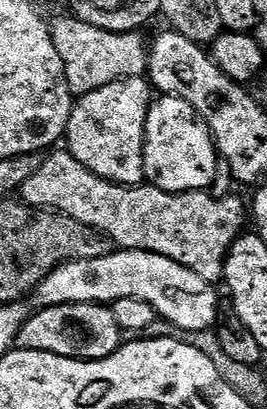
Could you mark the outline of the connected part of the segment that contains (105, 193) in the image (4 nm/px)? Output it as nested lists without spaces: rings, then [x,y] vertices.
[[[59,149],[48,154],[43,161],[43,167],[25,181],[21,189],[22,202],[29,207],[42,207],[58,211],[61,215],[68,215],[93,229],[97,229],[102,235],[111,238],[116,248],[129,251],[148,251],[157,253],[161,257],[169,257],[169,261],[177,261],[185,265],[197,277],[201,277],[206,283],[215,285],[224,278],[227,255],[231,252],[235,240],[244,234],[243,222],[249,219],[249,211],[243,208],[239,199],[214,199],[206,190],[189,191],[175,194],[163,192],[152,185],[140,185],[137,187],[122,187],[120,183],[110,183],[107,179],[97,177],[81,161],[74,159],[66,150]]]

